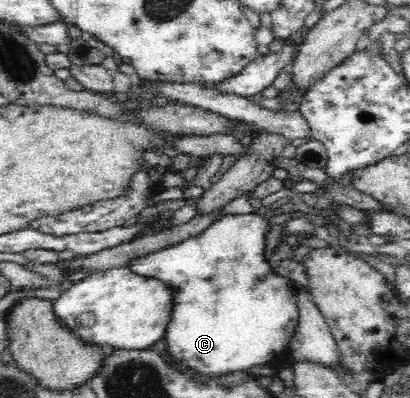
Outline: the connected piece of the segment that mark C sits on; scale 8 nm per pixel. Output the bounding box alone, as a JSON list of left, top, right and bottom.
[128,214,299,380]

